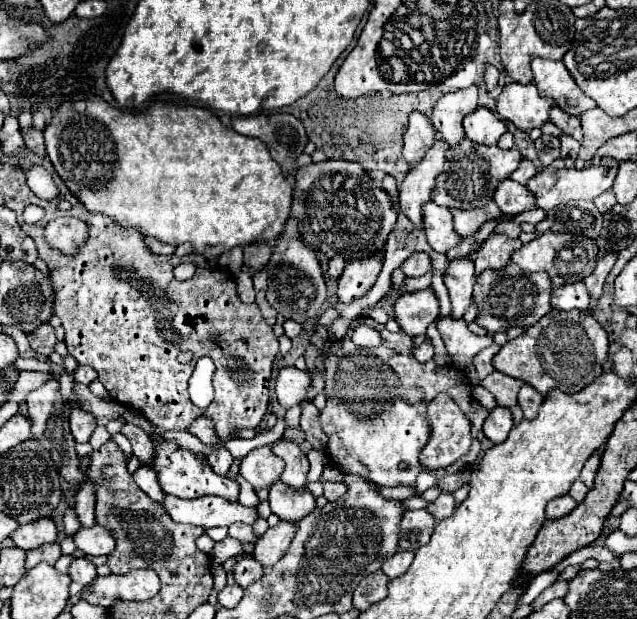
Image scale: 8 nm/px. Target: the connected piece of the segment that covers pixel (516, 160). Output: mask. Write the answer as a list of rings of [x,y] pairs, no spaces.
[[[464,140],[456,148],[450,148],[446,156],[452,156],[444,164],[444,172],[438,176],[438,184],[432,192],[432,200],[440,206],[458,208],[458,210],[474,210],[492,202],[496,186],[510,178],[510,174],[518,168],[522,154],[516,148],[502,150],[498,146],[482,146],[470,140]]]

